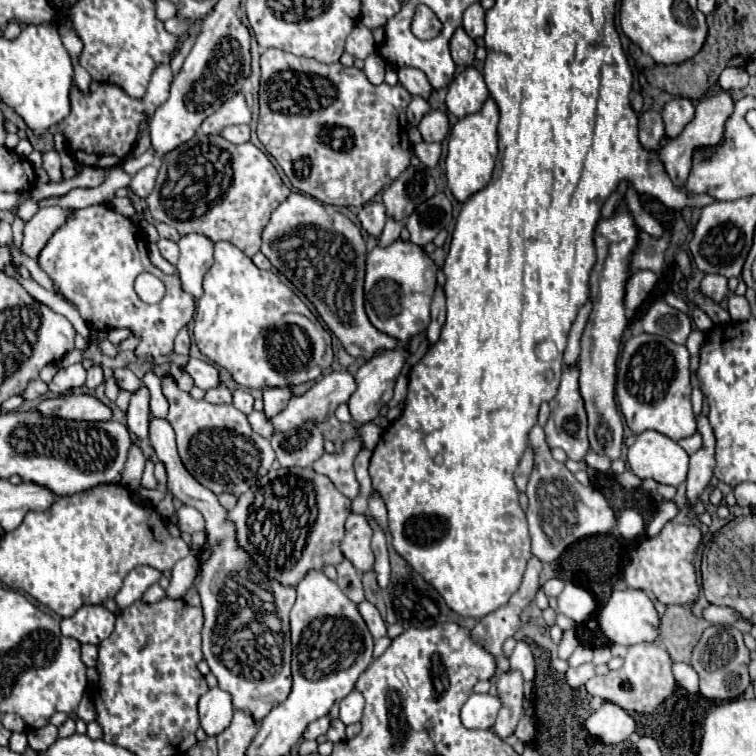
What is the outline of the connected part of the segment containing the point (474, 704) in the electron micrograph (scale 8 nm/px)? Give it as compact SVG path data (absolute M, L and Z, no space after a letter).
M472 694L462 706L462 724L466 728L492 728L502 708L500 696L496 694Z

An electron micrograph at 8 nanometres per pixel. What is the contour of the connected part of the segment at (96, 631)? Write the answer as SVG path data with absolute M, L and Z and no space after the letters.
M82 606L74 616L62 620L62 634L80 644L100 644L114 630L116 616L104 606Z

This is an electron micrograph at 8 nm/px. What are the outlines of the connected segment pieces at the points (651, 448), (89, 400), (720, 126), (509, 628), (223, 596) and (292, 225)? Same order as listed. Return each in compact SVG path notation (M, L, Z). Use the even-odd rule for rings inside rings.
M646 430L646 432L638 434L636 442L628 448L628 464L630 464L630 470L638 478L650 478L650 480L656 480L658 484L668 484L668 486L682 484L688 474L686 450L676 440L672 440L660 432L654 432L654 430Z
M64 394L52 400L44 400L38 406L44 416L62 416L68 420L110 420L112 408L102 404L92 394Z
M718 88L716 92L712 92L708 98L702 98L696 104L696 116L692 118L692 122L686 124L686 128L676 136L676 138L668 138L660 150L664 168L668 172L668 176L674 180L674 184L680 188L682 180L686 180L686 172L690 172L690 156L694 152L694 148L698 146L714 146L722 140L724 134L724 124L728 120L728 116L734 110L734 100L730 96L730 92Z
M530 558L524 580L518 588L518 592L508 600L506 606L498 608L496 612L488 614L478 622L478 626L472 630L472 638L480 642L488 652L492 652L498 660L500 672L510 672L508 658L502 654L502 644L506 638L514 636L518 624L520 624L520 614L528 606L528 602L534 600L536 590L538 590L538 576L542 572L542 562L538 558Z
M152 418L150 420L150 442L160 462L164 462L168 472L168 492L174 494L176 500L182 504L198 508L206 518L206 536L208 536L208 548L210 556L200 564L200 572L194 578L194 588L202 600L204 610L204 626L202 626L202 652L210 666L210 672L218 678L218 686L232 694L232 702L236 710L248 710L254 720L260 724L260 720L286 696L292 688L292 676L290 676L290 624L288 616L296 600L296 588L284 586L274 578L268 578L258 564L252 560L252 556L238 544L236 528L228 520L228 510L224 510L216 498L214 492L204 488L198 480L190 476L190 472L184 468L178 452L176 452L176 440L174 430L166 420Z
M290 194L270 216L262 230L260 252L270 260L270 264L284 274L318 310L326 326L336 334L348 354L370 358L378 348L394 348L396 340L380 330L376 330L364 312L364 264L366 264L366 244L360 228L342 212L330 212L322 202L304 194Z

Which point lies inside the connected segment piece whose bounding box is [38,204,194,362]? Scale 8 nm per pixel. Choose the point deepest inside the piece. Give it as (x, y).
(95, 258)

